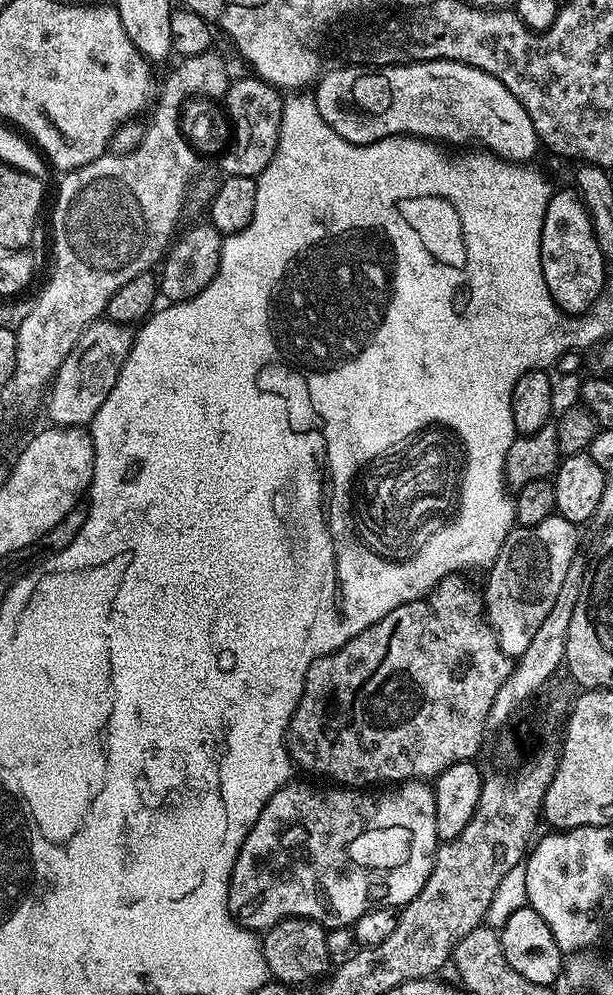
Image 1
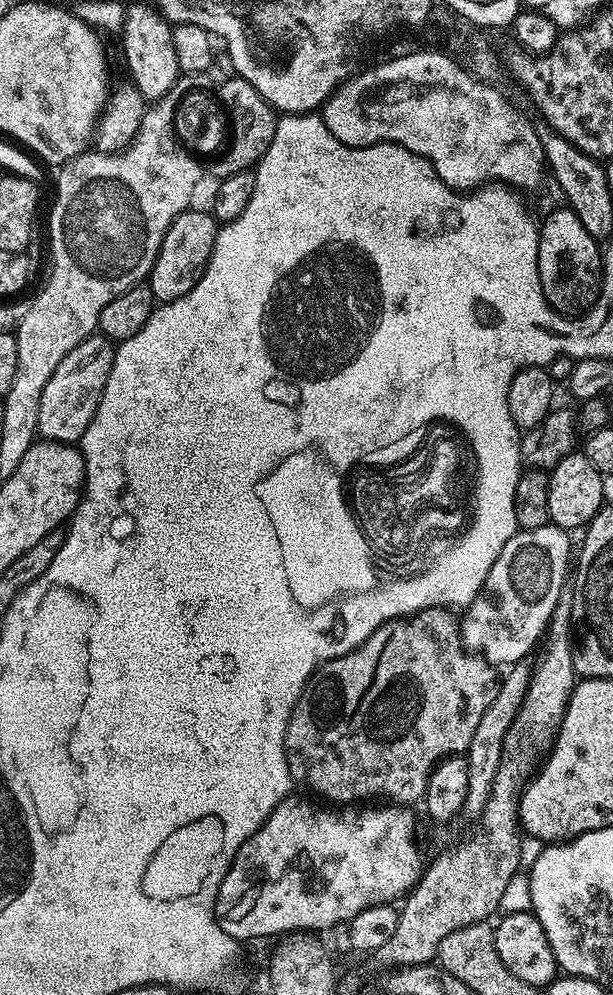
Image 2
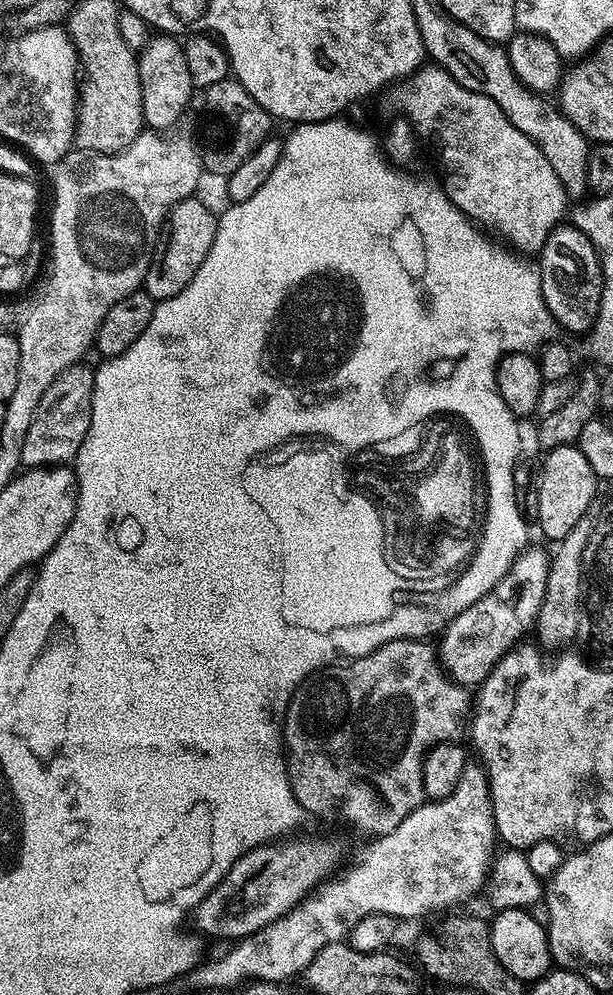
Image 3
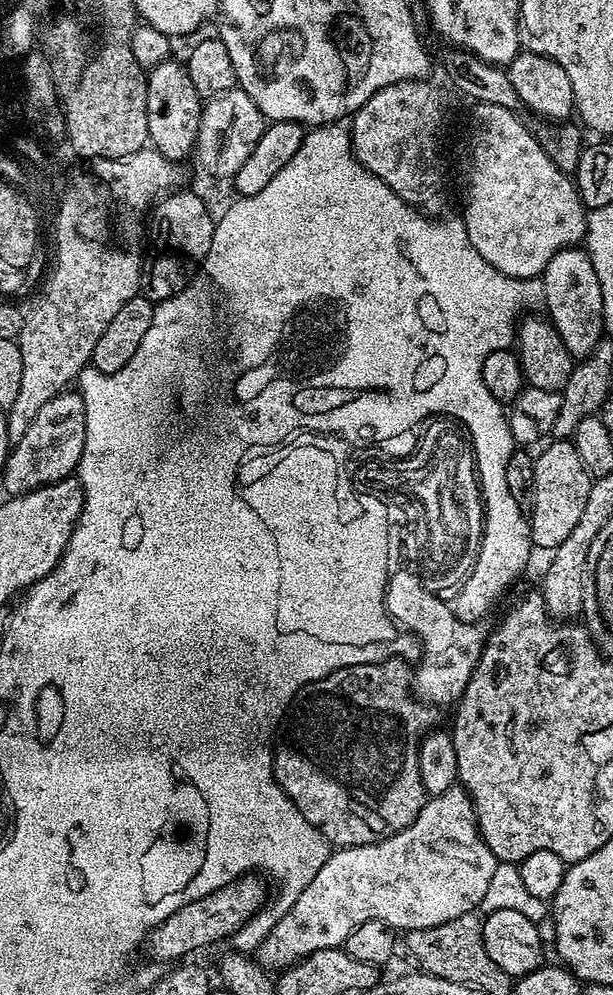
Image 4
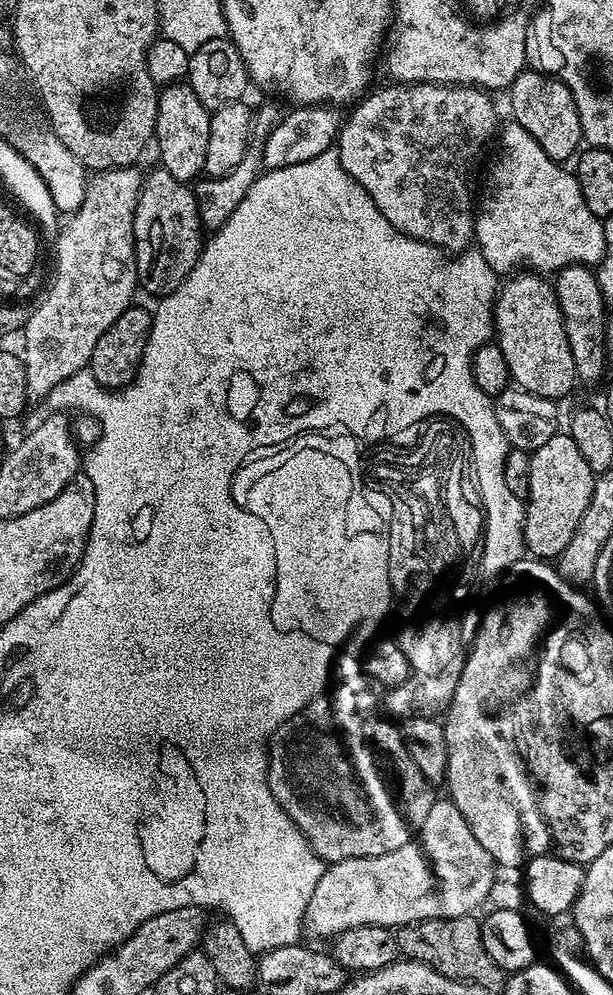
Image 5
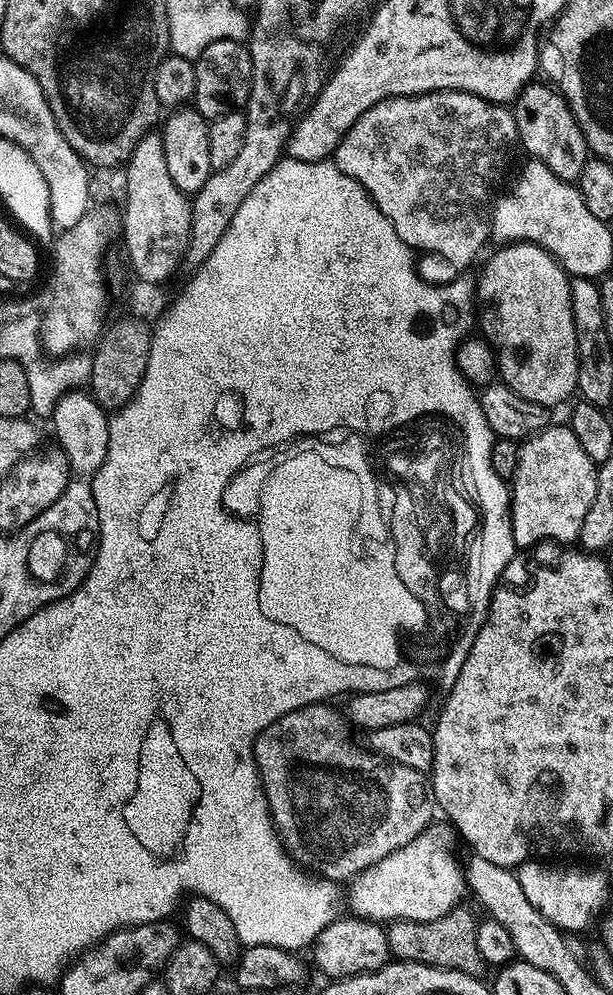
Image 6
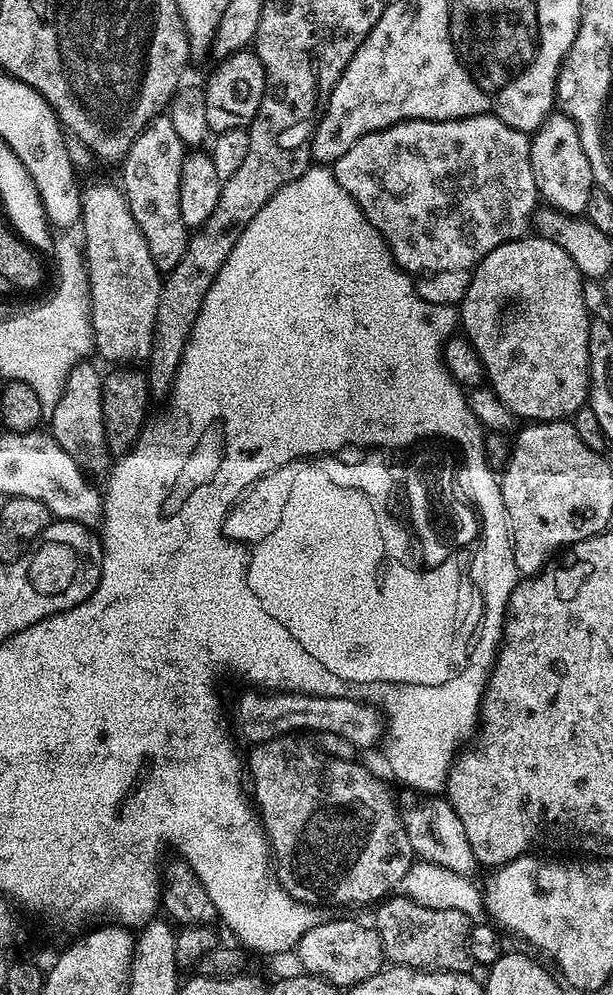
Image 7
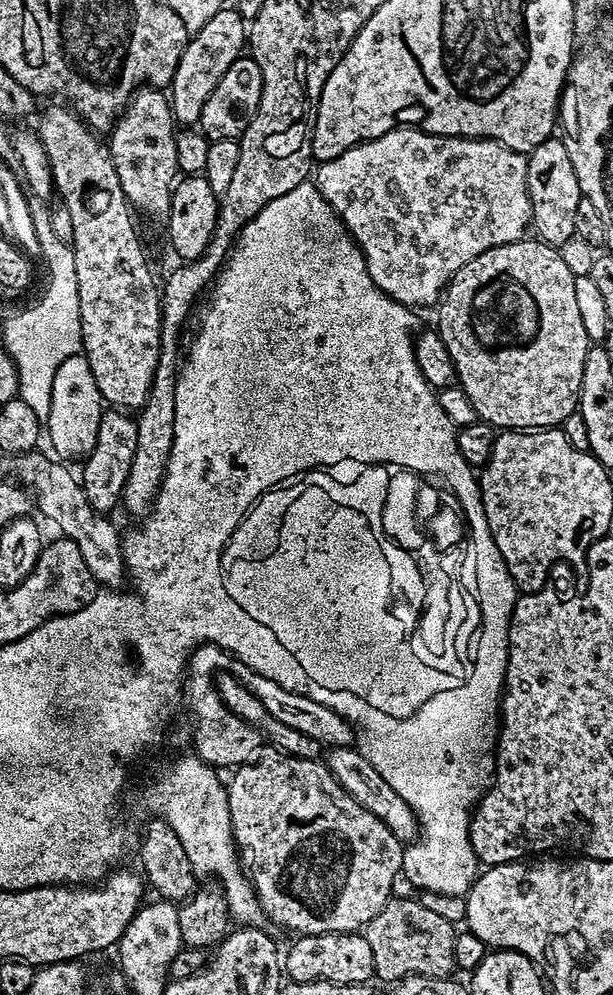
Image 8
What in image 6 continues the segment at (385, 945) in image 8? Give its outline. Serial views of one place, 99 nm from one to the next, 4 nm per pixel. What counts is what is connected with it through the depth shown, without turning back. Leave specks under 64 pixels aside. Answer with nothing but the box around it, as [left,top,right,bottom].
[386,906,486,977]

